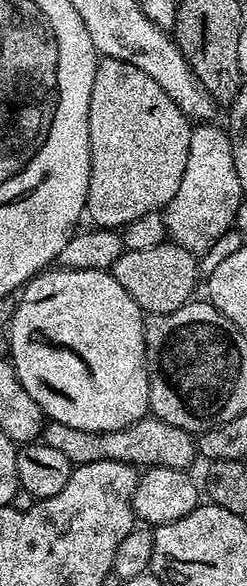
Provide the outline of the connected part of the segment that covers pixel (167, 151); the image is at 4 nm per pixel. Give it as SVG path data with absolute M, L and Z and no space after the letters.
M101 57L96 63L94 72L94 88L90 88L90 112L88 113L88 127L90 128L90 184L88 185L88 204L86 207L87 217L93 218L95 225L100 228L123 228L140 216L156 211L163 211L174 196L178 193L178 186L182 181L186 169L186 160L189 155L190 138L193 130L193 123L170 100L170 96L158 84L158 80L150 80L142 68L134 68L134 64L126 64L122 60Z

